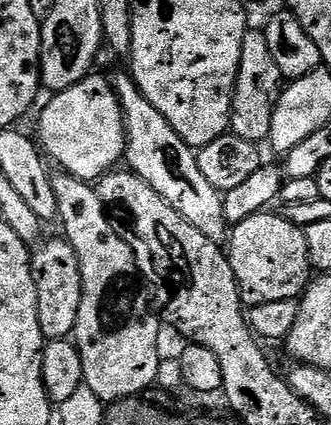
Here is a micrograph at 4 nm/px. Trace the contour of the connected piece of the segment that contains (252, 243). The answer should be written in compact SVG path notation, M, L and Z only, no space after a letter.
M263 212L248 216L243 222L237 223L229 231L229 242L228 257L232 264L232 272L238 281L238 291L242 297L242 301L247 307L272 304L275 300L298 298L311 281L312 267L305 229L296 224L292 224L287 218L282 217L281 213Z

